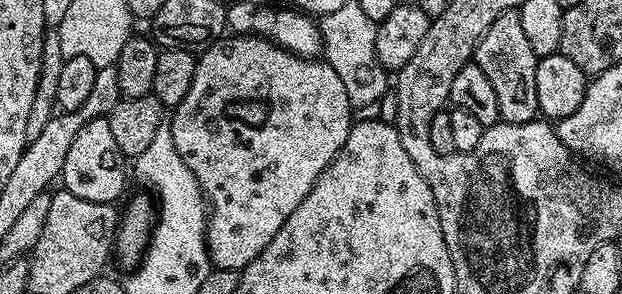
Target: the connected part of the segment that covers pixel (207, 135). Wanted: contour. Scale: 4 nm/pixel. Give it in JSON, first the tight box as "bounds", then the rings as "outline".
{"bounds":[169,34,353,270],"outline":[[[231,34],[220,38],[214,44],[202,49],[201,55],[196,59],[197,74],[193,74],[193,86],[189,86],[189,94],[181,98],[181,102],[170,113],[169,123],[173,134],[173,146],[177,146],[177,154],[181,154],[181,162],[189,166],[197,186],[203,191],[204,201],[209,209],[207,214],[207,256],[215,268],[234,268],[242,270],[269,242],[273,242],[273,234],[285,226],[289,214],[305,202],[305,194],[313,190],[313,182],[339,155],[341,146],[345,146],[345,138],[349,138],[349,130],[353,123],[353,109],[349,94],[345,94],[345,86],[341,78],[337,78],[337,70],[319,58],[294,56],[292,52],[285,51],[272,40],[263,36],[244,36]]]}

